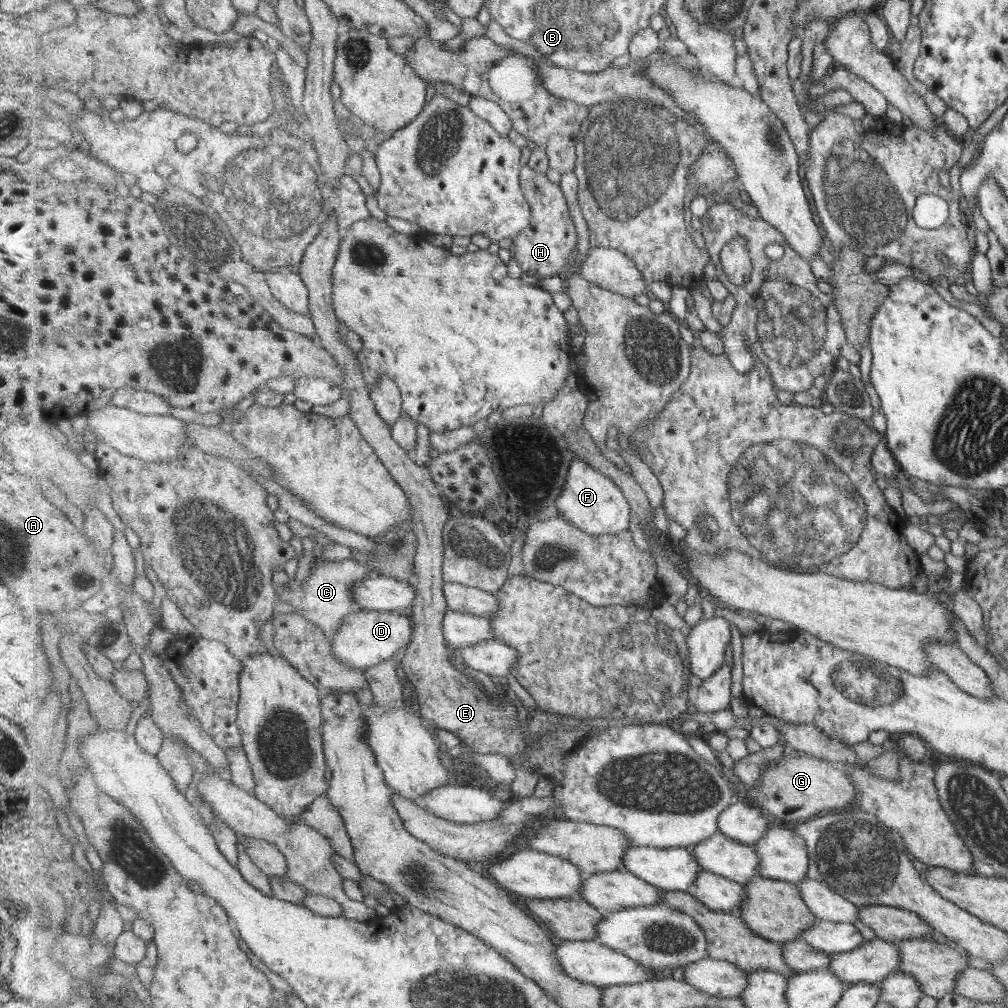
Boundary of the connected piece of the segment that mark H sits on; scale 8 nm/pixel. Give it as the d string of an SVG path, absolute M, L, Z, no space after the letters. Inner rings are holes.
M529 164L522 166L520 182L531 206L533 219L523 232L513 238L509 251L522 271L541 280L550 277L554 269L560 270L567 266L578 246L578 230L559 184L551 182L546 174L533 170Z

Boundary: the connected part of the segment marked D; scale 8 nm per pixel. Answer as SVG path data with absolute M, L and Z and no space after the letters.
M362 609L344 618L339 631L331 636L333 655L351 669L365 671L384 660L395 656L401 650L406 651L412 643L412 626L409 613L393 611L368 611Z

